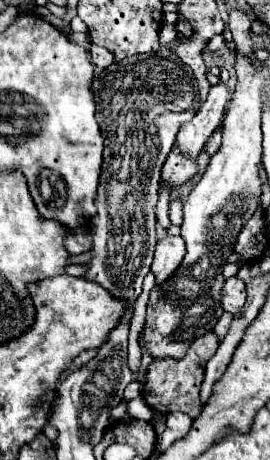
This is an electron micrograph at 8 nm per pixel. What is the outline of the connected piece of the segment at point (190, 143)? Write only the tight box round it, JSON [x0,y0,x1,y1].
[177,84,229,160]

